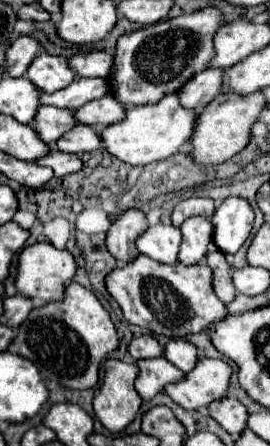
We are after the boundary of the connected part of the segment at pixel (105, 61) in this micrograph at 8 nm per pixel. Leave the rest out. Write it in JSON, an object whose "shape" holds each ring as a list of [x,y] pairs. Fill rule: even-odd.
{"shape":[[[89,51],[77,53],[69,59],[77,77],[107,77],[113,69],[113,51]]]}

